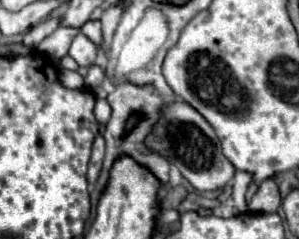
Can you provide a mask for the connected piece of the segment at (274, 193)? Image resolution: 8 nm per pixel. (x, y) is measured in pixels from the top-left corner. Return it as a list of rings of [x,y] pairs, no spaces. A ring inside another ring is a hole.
[[[266,180],[266,182],[260,184],[258,192],[250,200],[248,210],[252,214],[276,214],[280,204],[282,204],[282,198],[280,198],[276,182],[274,180]]]

